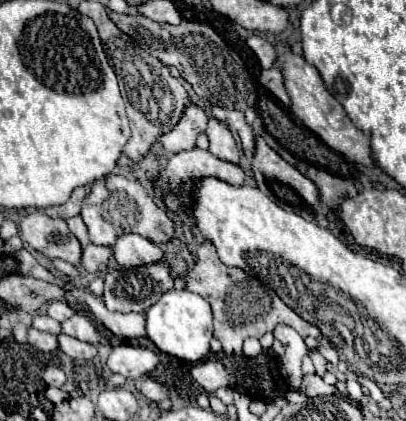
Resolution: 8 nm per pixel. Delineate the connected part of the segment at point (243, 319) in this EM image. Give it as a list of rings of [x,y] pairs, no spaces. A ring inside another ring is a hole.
[[[205,240],[197,248],[197,262],[195,262],[193,270],[183,274],[181,278],[185,280],[185,288],[189,292],[203,296],[211,304],[213,320],[215,320],[215,338],[221,342],[225,354],[241,354],[245,338],[249,338],[249,336],[261,338],[265,332],[271,332],[277,324],[287,324],[287,326],[295,328],[303,338],[305,336],[315,336],[315,338],[323,336],[319,328],[305,322],[301,316],[297,316],[267,284],[263,284],[255,276],[249,276],[241,268],[225,266],[219,260],[217,250],[209,240]]]

